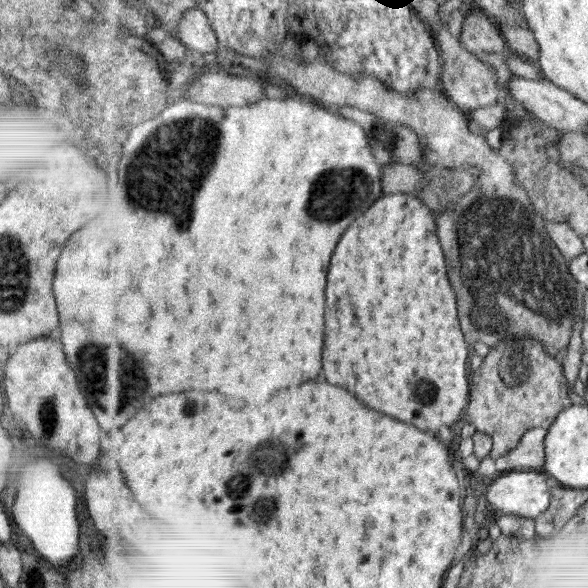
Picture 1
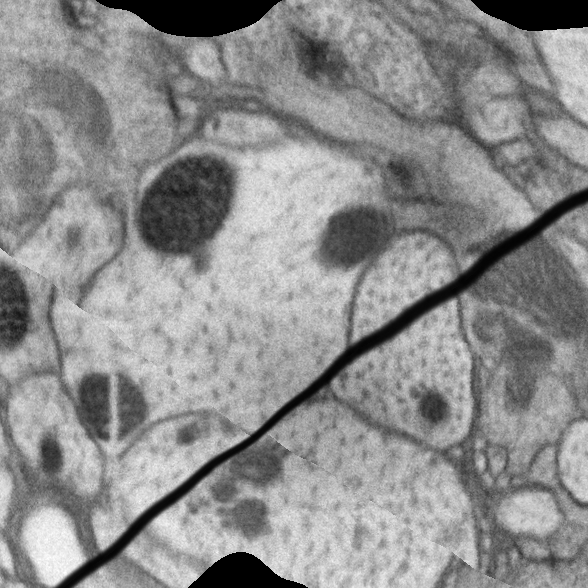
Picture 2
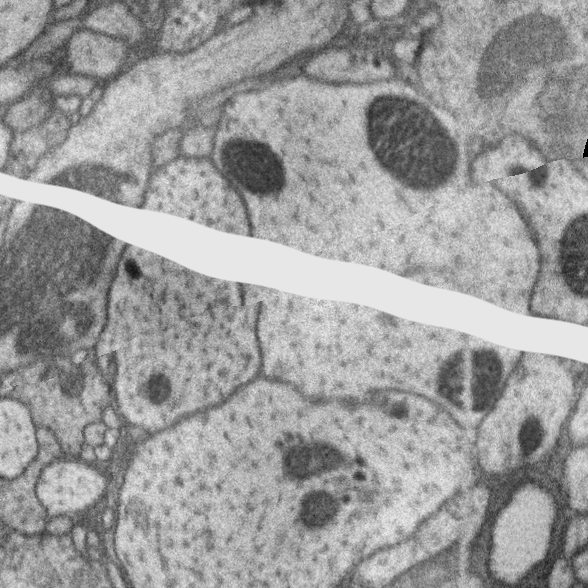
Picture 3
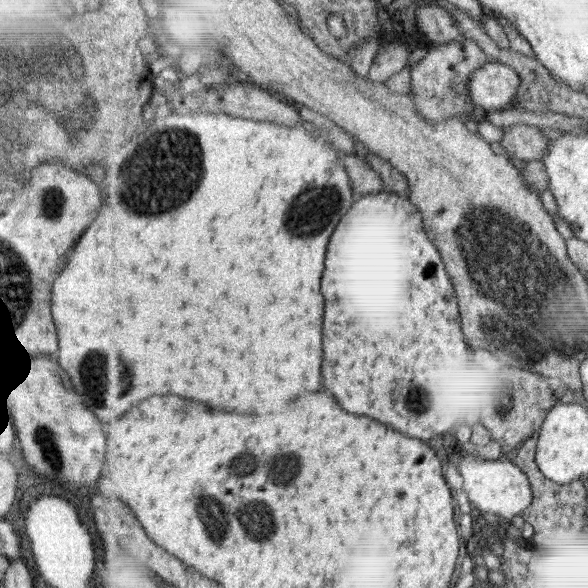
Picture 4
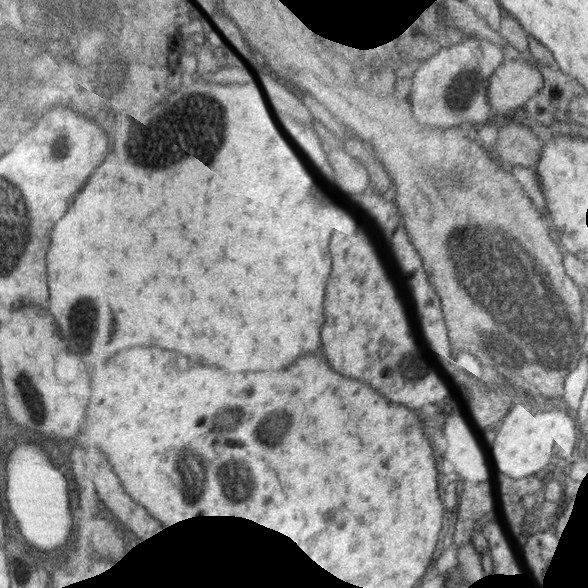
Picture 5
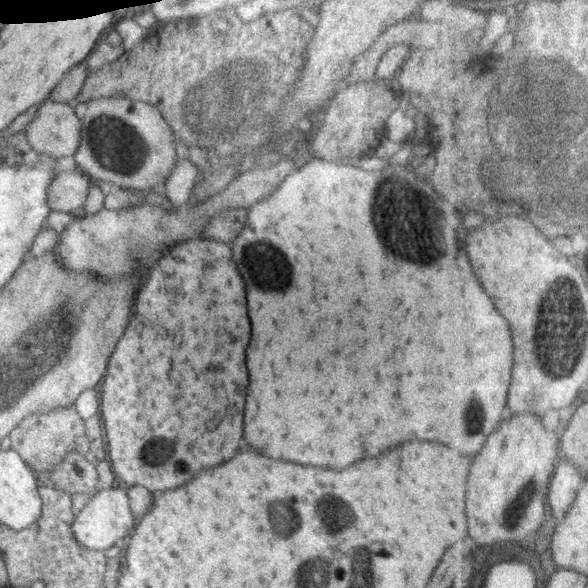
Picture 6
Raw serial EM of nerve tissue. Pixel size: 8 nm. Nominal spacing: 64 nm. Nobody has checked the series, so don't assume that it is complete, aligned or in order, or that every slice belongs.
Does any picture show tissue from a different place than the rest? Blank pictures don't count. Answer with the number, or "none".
none

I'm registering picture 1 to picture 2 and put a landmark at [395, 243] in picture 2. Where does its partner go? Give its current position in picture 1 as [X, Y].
[373, 205]

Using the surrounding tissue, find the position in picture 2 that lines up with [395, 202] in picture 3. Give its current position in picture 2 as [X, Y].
[200, 269]

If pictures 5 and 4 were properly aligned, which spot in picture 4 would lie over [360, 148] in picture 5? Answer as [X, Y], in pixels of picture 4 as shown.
[362, 152]

